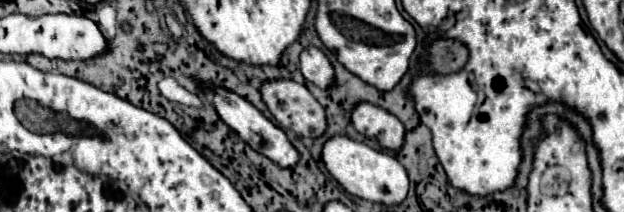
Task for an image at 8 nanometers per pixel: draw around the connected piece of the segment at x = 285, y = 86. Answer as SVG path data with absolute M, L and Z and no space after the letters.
M264 80L260 84L260 94L272 116L278 120L282 128L290 128L292 132L308 138L316 138L324 134L326 130L326 112L318 104L318 100L308 92L304 84L298 84L294 80Z

